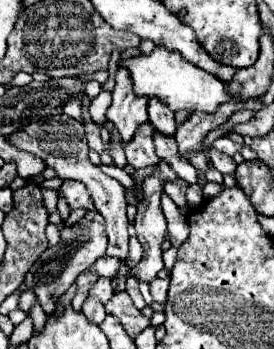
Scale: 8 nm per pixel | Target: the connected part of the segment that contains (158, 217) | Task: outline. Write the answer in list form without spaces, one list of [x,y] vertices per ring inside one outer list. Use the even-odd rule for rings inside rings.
[[[159,160],[157,164],[157,170],[153,172],[153,176],[145,178],[143,182],[143,194],[145,198],[139,202],[137,206],[137,216],[135,216],[135,230],[137,230],[137,238],[139,242],[143,244],[143,258],[137,266],[133,268],[128,268],[123,262],[117,272],[116,277],[121,277],[124,275],[135,276],[137,280],[141,282],[151,282],[157,278],[157,272],[163,268],[163,258],[161,258],[161,252],[163,252],[163,242],[165,242],[165,236],[167,236],[167,222],[165,222],[165,216],[163,216],[163,210],[161,210],[161,194],[163,194],[163,184],[169,182],[169,180],[177,180],[177,174],[175,170],[167,164],[167,160]]]

